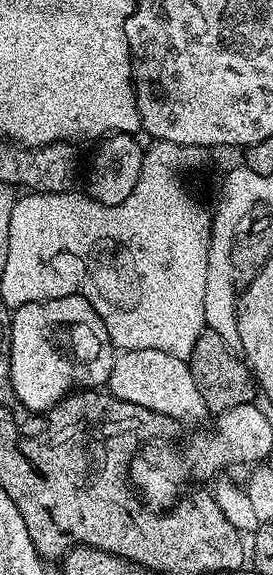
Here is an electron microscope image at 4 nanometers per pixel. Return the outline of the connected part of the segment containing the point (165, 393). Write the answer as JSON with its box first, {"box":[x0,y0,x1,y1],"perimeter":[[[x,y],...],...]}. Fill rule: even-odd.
{"box":[107,350,209,425],"perimeter":[[[122,350],[115,358],[107,387],[112,396],[123,402],[135,403],[147,410],[157,411],[163,417],[173,418],[183,425],[195,425],[209,417],[205,401],[193,380],[190,364],[169,352]]]}

